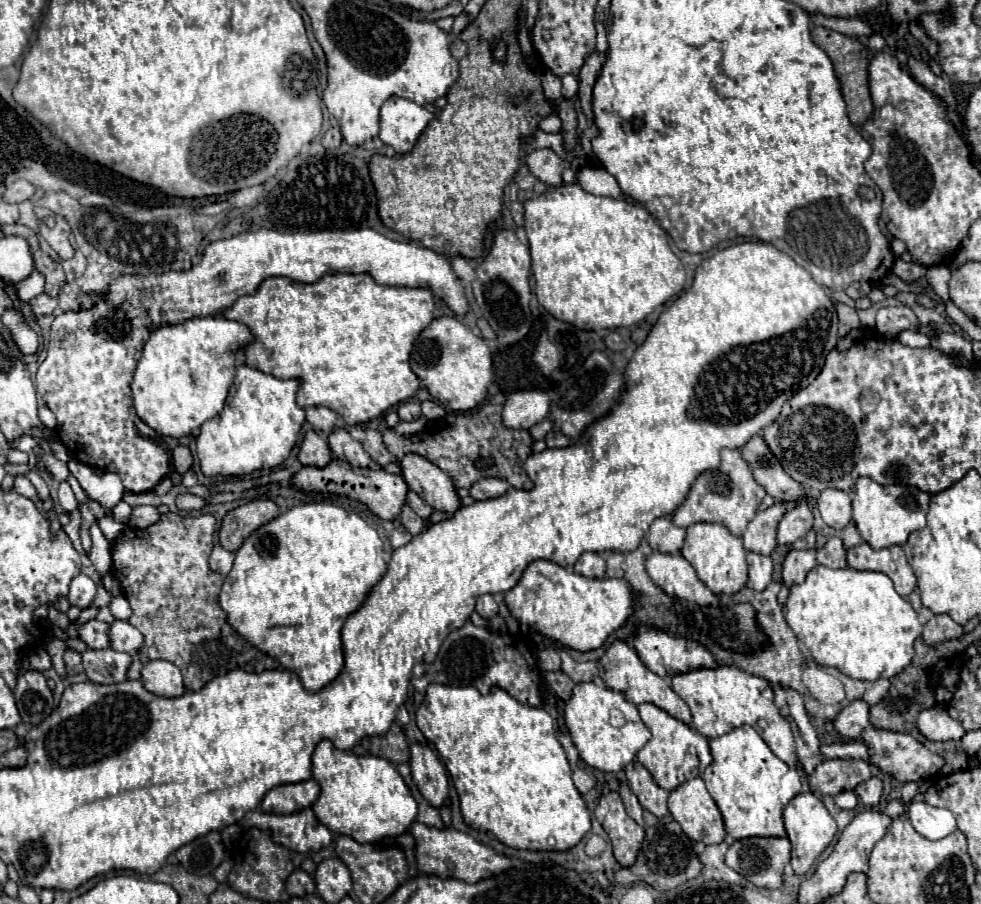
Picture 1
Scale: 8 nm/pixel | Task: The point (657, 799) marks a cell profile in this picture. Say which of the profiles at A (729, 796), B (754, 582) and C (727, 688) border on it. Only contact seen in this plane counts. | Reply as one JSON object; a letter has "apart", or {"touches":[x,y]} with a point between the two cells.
{"A":"apart","B":"apart","C":"apart"}

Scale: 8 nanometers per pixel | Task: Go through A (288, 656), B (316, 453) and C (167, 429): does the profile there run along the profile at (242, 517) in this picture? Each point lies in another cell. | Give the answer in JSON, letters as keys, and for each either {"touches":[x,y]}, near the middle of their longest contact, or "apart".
{"A":{"touches":[255,530]},"B":"apart","C":"apart"}

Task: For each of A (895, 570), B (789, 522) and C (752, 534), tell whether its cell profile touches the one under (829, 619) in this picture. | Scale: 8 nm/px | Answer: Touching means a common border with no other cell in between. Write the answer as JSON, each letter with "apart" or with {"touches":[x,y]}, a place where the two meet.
{"A":{"touches":[885,575]},"B":"apart","C":"apart"}

